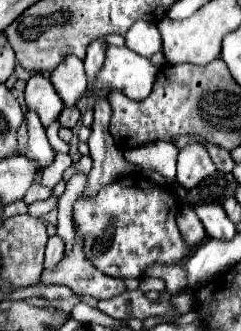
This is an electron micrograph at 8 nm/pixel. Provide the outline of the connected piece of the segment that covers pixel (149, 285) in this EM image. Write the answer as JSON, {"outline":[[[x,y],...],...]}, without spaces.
{"outline":[[[141,279],[141,285],[139,285],[139,289],[143,291],[143,293],[147,293],[147,291],[165,291],[165,281],[163,279]]]}

